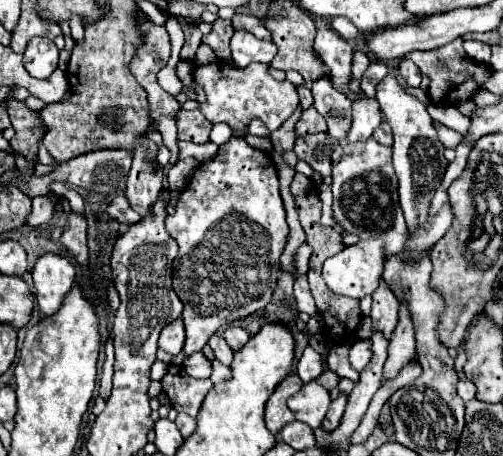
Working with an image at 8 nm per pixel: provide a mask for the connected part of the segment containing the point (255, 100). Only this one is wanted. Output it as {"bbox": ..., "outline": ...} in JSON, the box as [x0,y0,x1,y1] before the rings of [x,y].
{"bbox":[194,62,298,132],"outline":[[[224,62],[194,68],[194,80],[206,92],[206,102],[200,104],[200,110],[212,124],[226,122],[232,126],[234,132],[240,132],[250,124],[252,118],[260,118],[272,132],[298,108],[296,86],[290,84],[288,80],[284,82],[272,80],[268,74],[270,68],[268,64],[252,64],[244,70],[234,70],[232,74],[218,74],[218,66],[222,64]]]}

